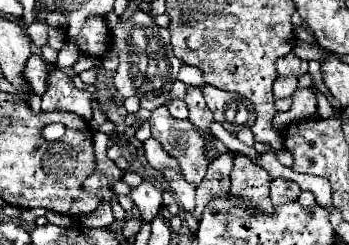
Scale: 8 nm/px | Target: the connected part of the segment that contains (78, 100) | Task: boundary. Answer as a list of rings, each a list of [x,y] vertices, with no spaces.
[[[52,68],[46,76],[46,92],[42,96],[42,110],[52,112],[52,110],[70,110],[78,112],[84,120],[92,118],[92,108],[90,100],[92,96],[84,90],[74,88],[72,78],[64,74],[58,68]]]

